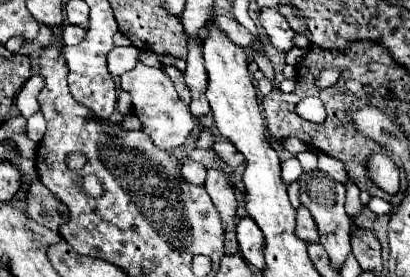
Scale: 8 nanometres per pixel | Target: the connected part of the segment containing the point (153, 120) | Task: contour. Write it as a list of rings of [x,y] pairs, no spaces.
[[[139,62],[131,72],[125,72],[121,76],[121,88],[125,92],[129,92],[133,98],[133,108],[135,108],[135,114],[139,116],[139,120],[143,122],[143,132],[149,134],[153,144],[159,146],[161,150],[173,150],[173,148],[183,146],[185,138],[195,128],[203,126],[201,118],[193,116],[189,106],[185,102],[181,102],[171,78],[159,68],[149,68]]]

